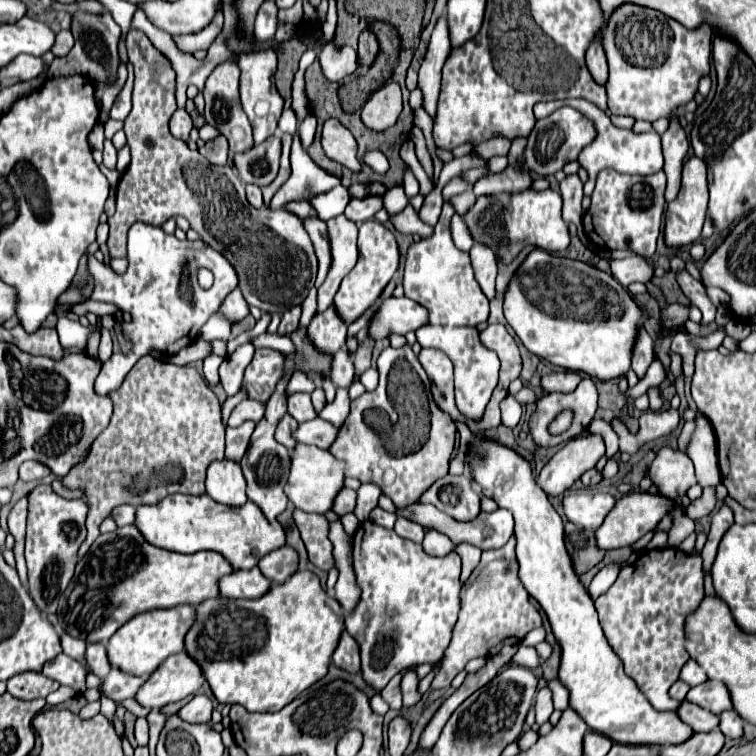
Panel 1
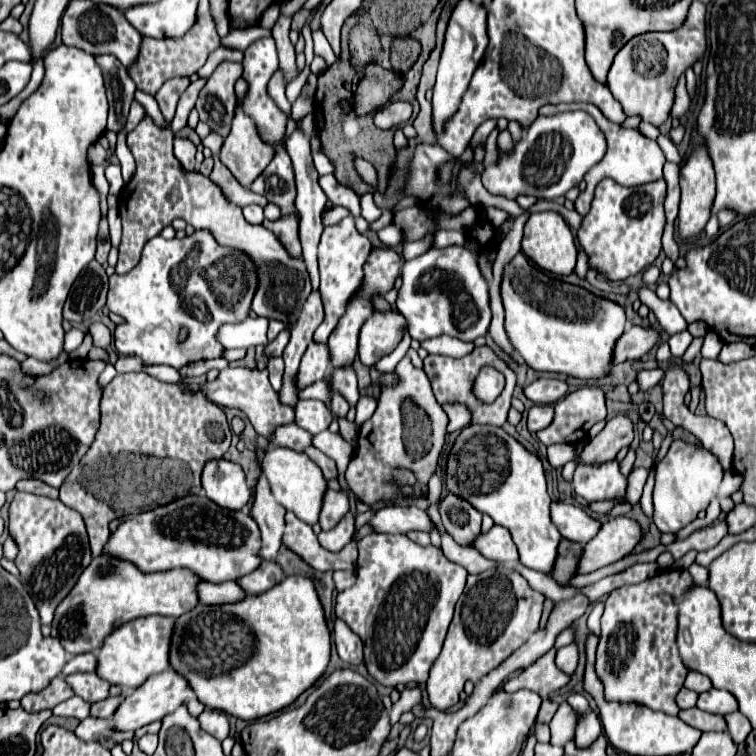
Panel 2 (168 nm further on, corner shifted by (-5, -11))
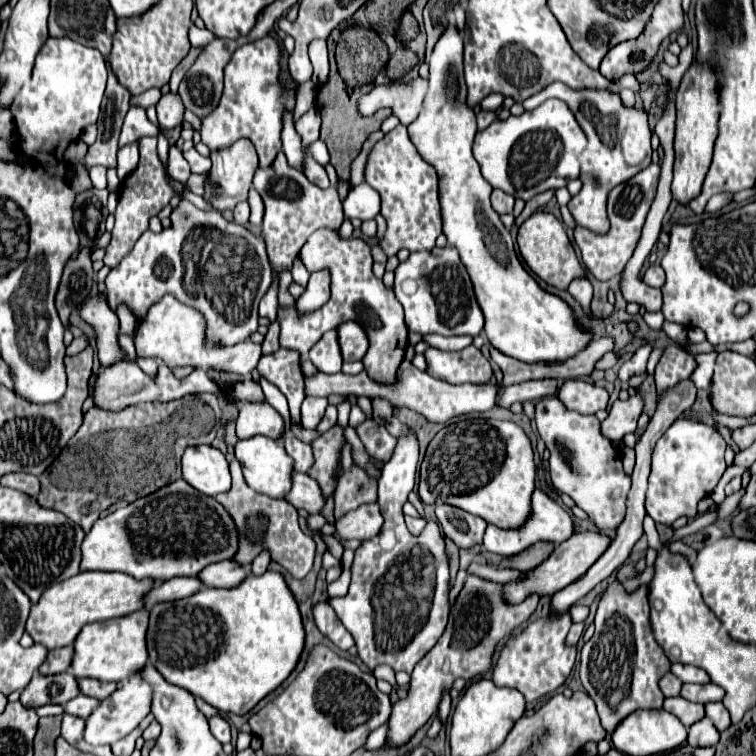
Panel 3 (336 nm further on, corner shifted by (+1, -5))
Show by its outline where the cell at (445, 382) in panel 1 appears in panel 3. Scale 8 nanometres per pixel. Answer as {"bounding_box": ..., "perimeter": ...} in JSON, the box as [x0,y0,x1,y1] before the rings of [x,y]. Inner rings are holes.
{"bounding_box":[425,344,493,384],"perimeter":[[[473,344],[459,352],[427,348],[425,360],[427,374],[449,384],[487,384],[493,378],[493,368],[489,360]]]}

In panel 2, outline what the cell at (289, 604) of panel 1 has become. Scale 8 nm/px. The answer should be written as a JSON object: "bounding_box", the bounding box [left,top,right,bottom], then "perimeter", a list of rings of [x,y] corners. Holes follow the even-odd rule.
{"bounding_box":[169,576,331,720],"perimeter":[[[285,576],[279,584],[275,584],[273,588],[269,588],[263,594],[245,596],[243,600],[233,602],[233,604],[219,604],[219,606],[197,604],[191,612],[179,616],[175,620],[175,628],[173,628],[173,644],[169,648],[169,666],[179,676],[185,676],[185,680],[189,680],[191,690],[197,694],[197,698],[207,708],[221,710],[221,712],[225,712],[229,716],[235,716],[235,718],[241,718],[241,720],[255,720],[255,718],[263,718],[263,716],[269,716],[273,712],[279,712],[285,706],[289,706],[291,702],[295,702],[297,696],[301,692],[305,692],[325,672],[325,668],[329,664],[329,652],[331,652],[331,636],[329,636],[329,628],[327,628],[327,622],[325,622],[325,616],[323,616],[323,606],[321,606],[321,602],[317,598],[313,582],[307,576]]]}

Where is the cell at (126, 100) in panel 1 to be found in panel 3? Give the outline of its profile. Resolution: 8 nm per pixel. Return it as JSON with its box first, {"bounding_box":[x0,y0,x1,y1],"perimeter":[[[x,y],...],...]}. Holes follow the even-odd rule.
{"bounding_box":[119,106,159,146],"perimeter":[[[131,106],[124,118],[119,146],[127,146],[127,144],[131,144],[131,142],[135,142],[137,138],[143,138],[143,136],[157,136],[157,132],[159,132],[159,128],[149,122],[145,108]]]}

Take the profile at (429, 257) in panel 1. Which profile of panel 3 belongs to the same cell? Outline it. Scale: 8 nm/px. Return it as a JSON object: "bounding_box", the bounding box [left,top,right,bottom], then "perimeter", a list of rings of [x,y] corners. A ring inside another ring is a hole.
{"bounding_box":[393,246,485,336],"perimeter":[[[453,246],[433,248],[429,252],[413,252],[407,262],[397,266],[393,292],[405,310],[405,324],[409,332],[477,336],[485,326],[483,312],[473,292],[473,282],[459,258],[459,252]]]}

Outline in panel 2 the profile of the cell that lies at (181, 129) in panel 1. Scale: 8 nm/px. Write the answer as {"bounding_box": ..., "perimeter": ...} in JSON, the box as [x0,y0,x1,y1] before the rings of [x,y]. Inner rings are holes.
{"bounding_box":[173,138,195,172],"perimeter":[[[175,138],[173,152],[185,170],[189,172],[195,170],[195,146],[187,138]]]}

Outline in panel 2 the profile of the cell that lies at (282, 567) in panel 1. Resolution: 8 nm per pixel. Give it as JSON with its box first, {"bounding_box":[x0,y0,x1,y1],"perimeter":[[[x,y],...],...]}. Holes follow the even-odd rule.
{"bounding_box":[235,562,283,594],"perimeter":[[[263,562],[257,570],[253,570],[249,576],[241,576],[241,580],[235,580],[247,594],[263,594],[265,590],[279,584],[283,578],[283,570],[277,562]]]}

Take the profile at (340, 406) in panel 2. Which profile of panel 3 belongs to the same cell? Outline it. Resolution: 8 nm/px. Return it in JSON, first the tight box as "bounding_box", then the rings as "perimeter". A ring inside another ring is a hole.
{"bounding_box":[317,404,337,432],"perimeter":[[[329,404],[329,406],[327,406],[327,412],[325,412],[323,420],[321,420],[321,424],[317,426],[317,430],[319,430],[319,432],[327,432],[329,428],[335,426],[335,422],[337,422],[337,408]]]}

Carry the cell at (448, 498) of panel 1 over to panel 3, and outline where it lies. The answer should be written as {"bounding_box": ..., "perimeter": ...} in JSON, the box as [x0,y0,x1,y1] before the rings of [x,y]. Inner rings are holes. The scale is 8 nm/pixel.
{"bounding_box":[435,504,487,548],"perimeter":[[[437,504],[435,514],[445,536],[451,538],[459,548],[469,548],[483,540],[487,526],[483,518],[449,504]]]}

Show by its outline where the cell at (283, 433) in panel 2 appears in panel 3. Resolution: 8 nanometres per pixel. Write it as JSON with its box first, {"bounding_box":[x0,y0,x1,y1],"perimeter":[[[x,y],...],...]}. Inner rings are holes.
{"bounding_box":[237,402,285,440],"perimeter":[[[267,402],[247,404],[239,408],[237,418],[237,436],[239,438],[251,438],[251,436],[269,436],[273,440],[283,438],[285,434],[285,420],[283,416],[269,406]]]}

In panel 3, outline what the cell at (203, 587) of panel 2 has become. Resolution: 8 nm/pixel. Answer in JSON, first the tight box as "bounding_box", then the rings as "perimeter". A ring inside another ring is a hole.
{"bounding_box":[145,578,203,610],"perimeter":[[[171,578],[147,594],[149,598],[145,598],[145,608],[151,610],[151,606],[157,602],[171,602],[171,600],[187,598],[201,588],[203,588],[203,582],[199,578]]]}

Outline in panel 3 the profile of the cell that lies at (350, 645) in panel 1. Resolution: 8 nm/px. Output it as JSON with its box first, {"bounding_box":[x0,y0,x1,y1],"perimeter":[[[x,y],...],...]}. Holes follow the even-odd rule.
{"bounding_box":[313,602,355,650],"perimeter":[[[321,602],[313,608],[313,616],[315,616],[315,624],[321,630],[323,636],[327,636],[337,648],[341,650],[349,650],[351,646],[355,646],[353,636],[347,632],[347,628],[339,622],[337,614],[331,610],[331,606],[327,602]]]}

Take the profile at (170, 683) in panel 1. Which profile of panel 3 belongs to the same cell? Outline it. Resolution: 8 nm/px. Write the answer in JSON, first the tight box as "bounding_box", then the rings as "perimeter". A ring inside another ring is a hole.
{"bounding_box":[85,676,153,744],"perimeter":[[[139,676],[129,678],[125,684],[121,684],[115,690],[115,694],[107,696],[99,704],[99,708],[95,708],[93,714],[87,718],[85,740],[89,744],[115,744],[119,738],[127,736],[127,732],[131,732],[135,726],[139,726],[139,722],[151,712],[151,694],[153,694],[153,688],[143,678],[139,678]]]}

